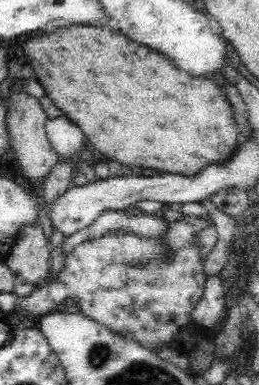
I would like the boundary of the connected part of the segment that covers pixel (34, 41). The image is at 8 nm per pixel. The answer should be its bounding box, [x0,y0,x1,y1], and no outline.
[21,25,238,177]

